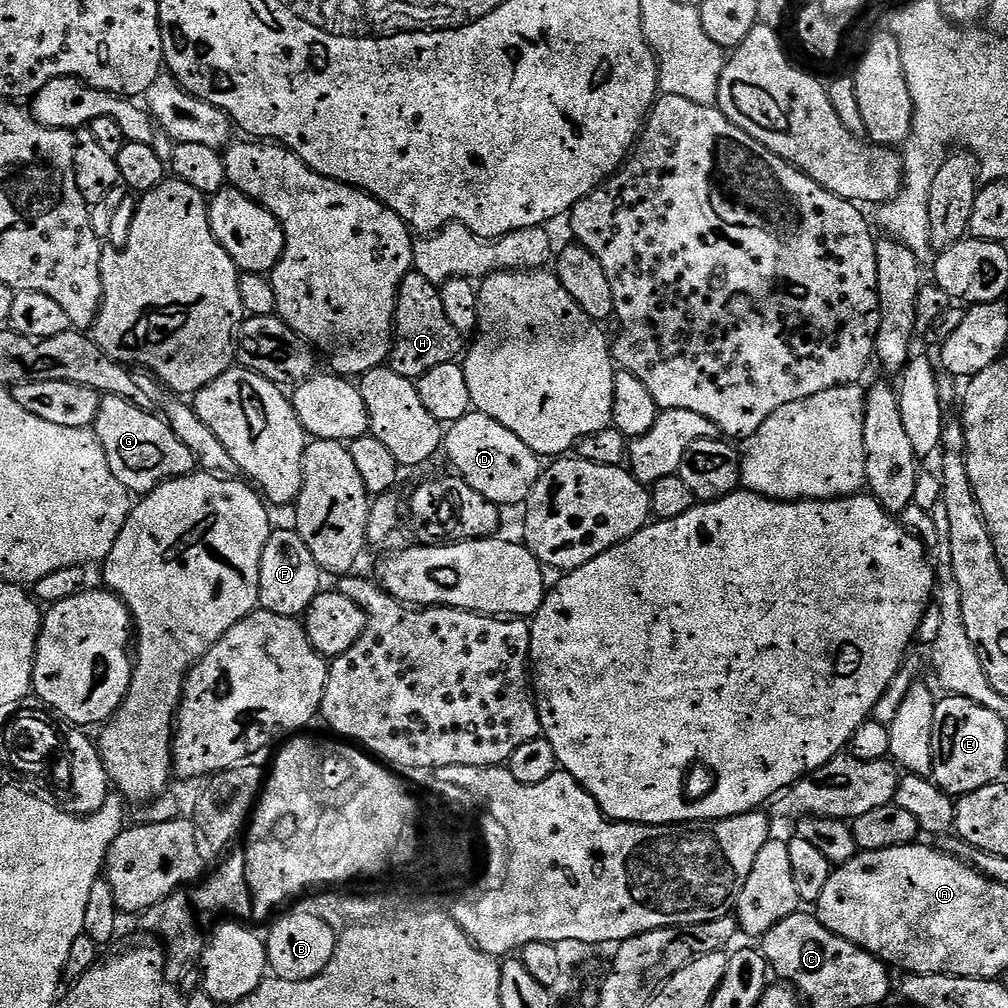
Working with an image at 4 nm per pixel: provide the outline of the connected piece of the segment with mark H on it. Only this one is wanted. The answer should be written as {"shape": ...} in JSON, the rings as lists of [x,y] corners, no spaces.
{"shape":[[[415,270],[409,272],[401,282],[396,295],[396,322],[392,333],[392,354],[390,357],[390,366],[393,370],[405,376],[407,380],[419,381],[421,376],[430,374],[430,370],[434,370],[434,366],[459,361],[466,352],[466,340],[465,344],[464,340],[465,337],[446,316],[446,306],[442,306],[439,287],[430,283],[422,273]]]}

